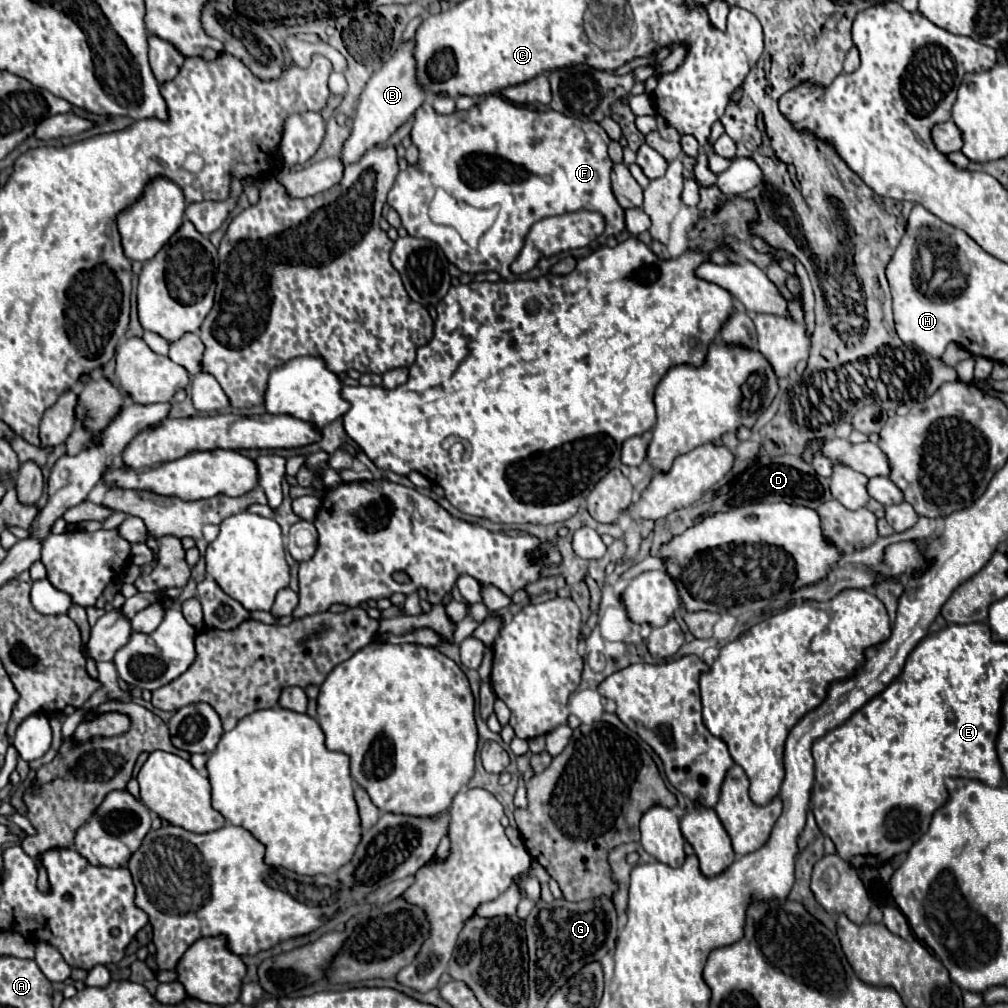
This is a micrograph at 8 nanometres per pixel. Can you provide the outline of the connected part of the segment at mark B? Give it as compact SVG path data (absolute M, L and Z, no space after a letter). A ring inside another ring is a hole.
M406 43L400 45L398 51L390 57L390 61L386 61L382 65L380 71L376 71L370 81L366 83L358 107L356 107L356 115L352 121L352 131L348 135L348 139L342 143L342 151L340 151L340 161L344 165L352 165L358 163L364 153L376 145L384 145L390 135L402 127L414 113L416 109L424 103L426 93L418 87L418 83L414 83L414 57L412 57L412 47L414 43Z

